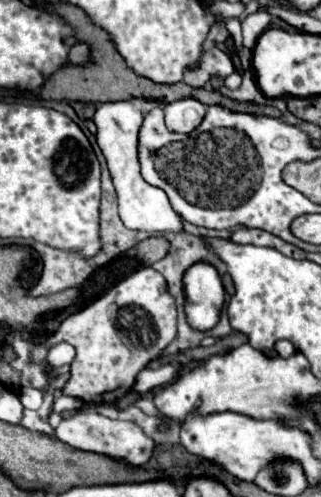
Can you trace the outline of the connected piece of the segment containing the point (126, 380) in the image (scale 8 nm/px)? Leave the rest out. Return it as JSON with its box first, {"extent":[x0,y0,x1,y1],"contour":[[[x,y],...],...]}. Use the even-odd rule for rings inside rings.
{"extent":[47,266,177,403],"contour":[[[143,266],[134,271],[127,279],[119,281],[111,291],[99,297],[95,303],[83,311],[67,317],[61,327],[47,339],[47,345],[57,345],[61,341],[71,343],[77,349],[75,361],[71,363],[71,379],[67,381],[63,393],[79,397],[85,403],[103,403],[123,397],[135,383],[137,373],[153,361],[177,335],[177,307],[167,289],[165,277],[153,267]]]}

